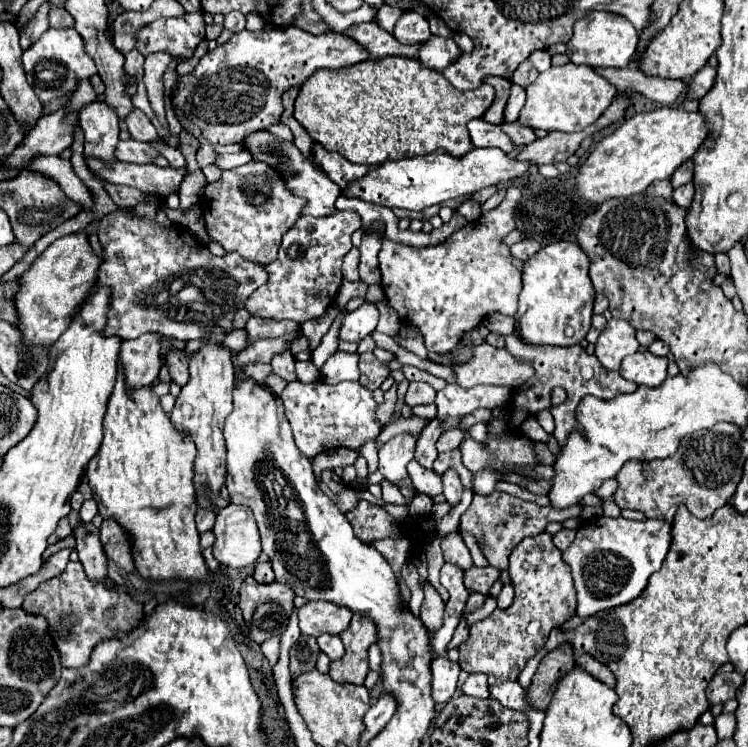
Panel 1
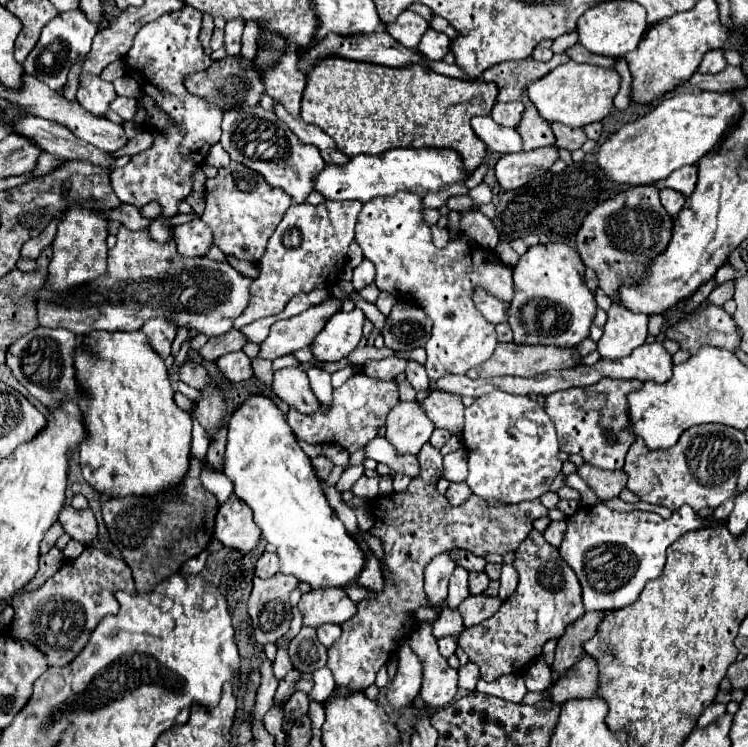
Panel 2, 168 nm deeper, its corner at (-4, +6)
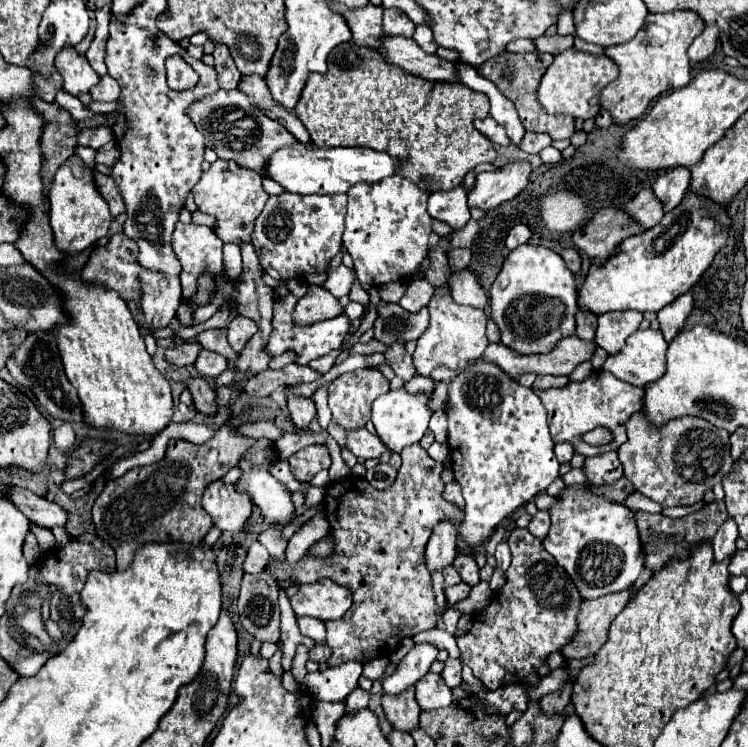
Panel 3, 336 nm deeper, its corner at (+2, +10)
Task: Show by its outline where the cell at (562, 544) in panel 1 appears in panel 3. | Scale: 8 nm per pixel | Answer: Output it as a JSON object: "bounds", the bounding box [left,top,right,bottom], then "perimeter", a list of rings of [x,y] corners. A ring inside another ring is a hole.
{"bounds":[529,512,551,540],"perimeter":[[[537,512],[529,524],[529,532],[533,536],[537,536],[539,540],[543,540],[547,534],[549,534],[549,528],[551,528],[551,518],[549,518],[549,512]]]}

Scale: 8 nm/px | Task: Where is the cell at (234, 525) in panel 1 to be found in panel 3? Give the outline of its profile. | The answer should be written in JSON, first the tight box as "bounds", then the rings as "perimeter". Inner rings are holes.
{"bounds":[203,480,253,532],"perimeter":[[[217,480],[205,490],[203,508],[213,518],[213,526],[221,532],[241,532],[251,516],[253,504],[249,496],[235,492],[233,484],[223,484]]]}

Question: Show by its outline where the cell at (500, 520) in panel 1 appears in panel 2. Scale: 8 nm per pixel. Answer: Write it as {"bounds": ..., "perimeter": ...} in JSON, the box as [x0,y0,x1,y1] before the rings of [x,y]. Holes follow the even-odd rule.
{"bounds":[327,442,547,690],"perimeter":[[[429,442],[421,448],[421,452],[417,454],[421,472],[419,476],[415,476],[411,480],[411,484],[407,486],[407,490],[403,492],[393,492],[389,496],[375,496],[369,502],[369,510],[373,516],[373,526],[371,526],[371,536],[379,538],[383,542],[383,560],[381,560],[381,570],[387,570],[387,574],[383,574],[385,586],[381,592],[373,592],[373,598],[361,600],[357,604],[357,614],[341,624],[341,638],[333,644],[333,648],[329,650],[329,660],[327,666],[331,668],[335,682],[339,686],[347,686],[353,690],[371,686],[375,682],[375,674],[381,666],[385,666],[389,662],[389,658],[397,652],[401,640],[405,638],[407,630],[411,632],[417,624],[417,608],[421,606],[431,606],[427,604],[427,596],[423,590],[423,570],[425,566],[431,562],[433,556],[441,554],[441,552],[449,552],[451,549],[460,548],[473,552],[475,556],[487,556],[487,554],[505,554],[505,552],[513,552],[517,550],[517,546],[521,544],[523,538],[527,538],[527,534],[533,530],[533,522],[541,516],[547,516],[547,508],[539,502],[539,500],[531,500],[531,502],[523,502],[523,504],[511,504],[511,506],[487,506],[485,500],[479,500],[479,496],[471,496],[463,506],[453,508],[447,500],[445,494],[439,494],[435,484],[439,480],[439,476],[443,474],[443,456],[439,450],[435,450]]]}

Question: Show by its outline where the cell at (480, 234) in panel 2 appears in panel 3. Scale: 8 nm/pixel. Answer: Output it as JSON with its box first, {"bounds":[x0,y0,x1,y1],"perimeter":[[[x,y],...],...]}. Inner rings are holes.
{"bounds":[427,186,471,230],"perimeter":[[[455,186],[451,190],[437,190],[429,196],[427,212],[433,218],[447,222],[453,230],[461,230],[471,218],[467,206],[467,192],[463,190],[463,186]]]}

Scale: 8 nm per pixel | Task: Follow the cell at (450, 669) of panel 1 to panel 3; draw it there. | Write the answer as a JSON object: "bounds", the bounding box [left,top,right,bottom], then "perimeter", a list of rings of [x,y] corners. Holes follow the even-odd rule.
{"bounds":[415,672,451,710],"perimeter":[[[427,672],[417,684],[415,684],[415,696],[421,710],[437,710],[445,708],[451,698],[451,688],[445,686],[445,680],[441,674]]]}

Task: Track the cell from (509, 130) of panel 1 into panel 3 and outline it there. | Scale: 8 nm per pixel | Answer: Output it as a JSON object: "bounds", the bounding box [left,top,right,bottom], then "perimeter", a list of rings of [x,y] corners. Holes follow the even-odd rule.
{"bounds":[521,132,551,154],"perimeter":[[[525,132],[521,140],[521,150],[527,154],[539,154],[545,146],[551,144],[551,138],[541,132]]]}

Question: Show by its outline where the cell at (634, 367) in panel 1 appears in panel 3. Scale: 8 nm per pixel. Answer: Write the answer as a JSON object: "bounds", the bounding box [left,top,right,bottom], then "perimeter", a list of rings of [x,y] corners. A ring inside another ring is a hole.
{"bounds":[601,328,669,388],"perimeter":[[[651,328],[637,330],[619,354],[607,356],[601,370],[643,388],[645,384],[655,382],[665,374],[667,346],[669,344],[665,342],[661,332],[655,332]]]}

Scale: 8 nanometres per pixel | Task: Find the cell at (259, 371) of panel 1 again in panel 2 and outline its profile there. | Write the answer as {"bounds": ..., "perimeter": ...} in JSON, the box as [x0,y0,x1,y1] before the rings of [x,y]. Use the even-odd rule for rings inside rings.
{"bounds":[215,352,253,382],"perimeter":[[[231,352],[227,356],[221,356],[215,362],[215,366],[221,370],[221,374],[229,382],[243,382],[243,380],[247,380],[247,378],[253,376],[251,360],[243,352]]]}

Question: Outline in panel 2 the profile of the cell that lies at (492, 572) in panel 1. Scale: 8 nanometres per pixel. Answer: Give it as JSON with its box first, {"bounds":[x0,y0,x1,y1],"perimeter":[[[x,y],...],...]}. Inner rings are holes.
{"bounds":[469,572,489,594],"perimeter":[[[471,572],[469,574],[469,592],[471,594],[483,594],[487,590],[487,584],[489,584],[489,578],[485,572]]]}

